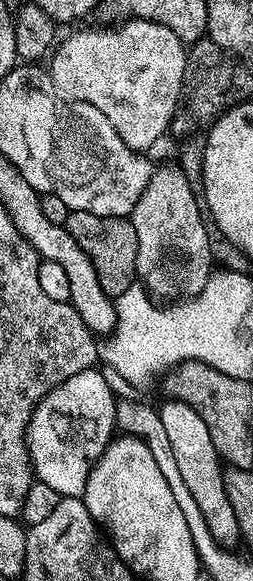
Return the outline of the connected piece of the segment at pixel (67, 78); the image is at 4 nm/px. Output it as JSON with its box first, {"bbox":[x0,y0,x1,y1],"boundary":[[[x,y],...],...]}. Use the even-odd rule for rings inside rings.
{"bbox":[49,19,187,151],"boundary":[[[127,19],[113,27],[98,28],[102,29],[82,29],[72,34],[66,42],[63,40],[49,58],[49,75],[62,96],[69,97],[71,101],[92,103],[96,111],[101,111],[130,149],[150,151],[162,136],[167,136],[170,121],[174,118],[174,109],[182,95],[187,46],[176,39],[168,27],[151,21]]]}

